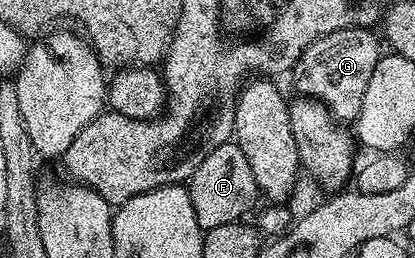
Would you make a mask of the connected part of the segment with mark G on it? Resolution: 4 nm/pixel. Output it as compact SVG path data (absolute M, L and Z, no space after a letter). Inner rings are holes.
M344 28L335 30L335 34L320 36L302 54L291 77L297 83L302 97L318 100L325 105L338 122L356 121L363 106L367 84L371 81L371 74L375 71L377 61L383 55L383 44L376 31L367 28ZM382 48L382 49L381 49ZM349 120L349 121L345 121Z

